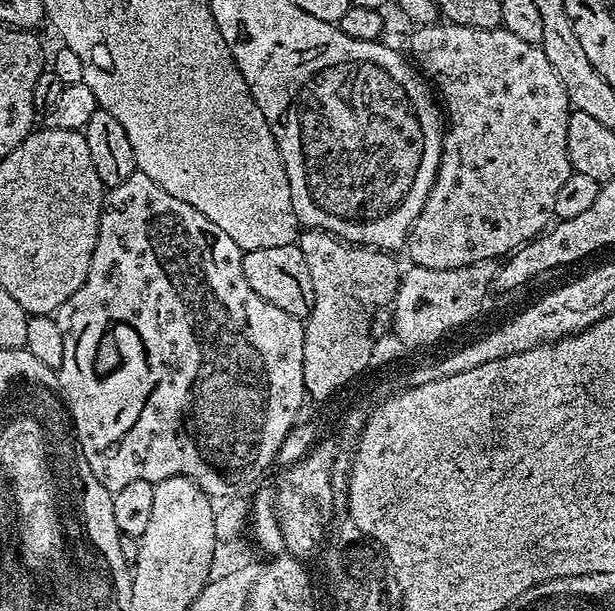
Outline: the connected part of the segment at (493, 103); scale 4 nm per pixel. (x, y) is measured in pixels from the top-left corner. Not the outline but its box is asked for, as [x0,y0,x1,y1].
[405,22,573,269]

